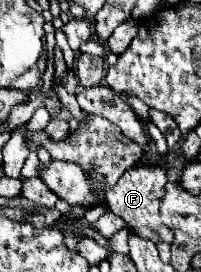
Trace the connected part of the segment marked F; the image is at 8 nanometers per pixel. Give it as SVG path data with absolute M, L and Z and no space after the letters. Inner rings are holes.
M138 166L130 168L122 174L122 178L116 182L112 190L106 192L106 206L110 212L120 216L130 230L136 234L150 238L152 242L168 240L168 232L162 230L164 224L158 218L158 198L164 194L164 184L168 182L164 170L160 166Z

